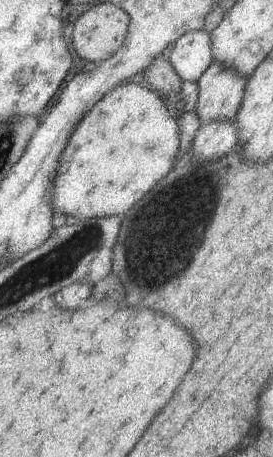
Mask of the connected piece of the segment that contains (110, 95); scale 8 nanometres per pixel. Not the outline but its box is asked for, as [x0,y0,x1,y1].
[50,81,179,220]

